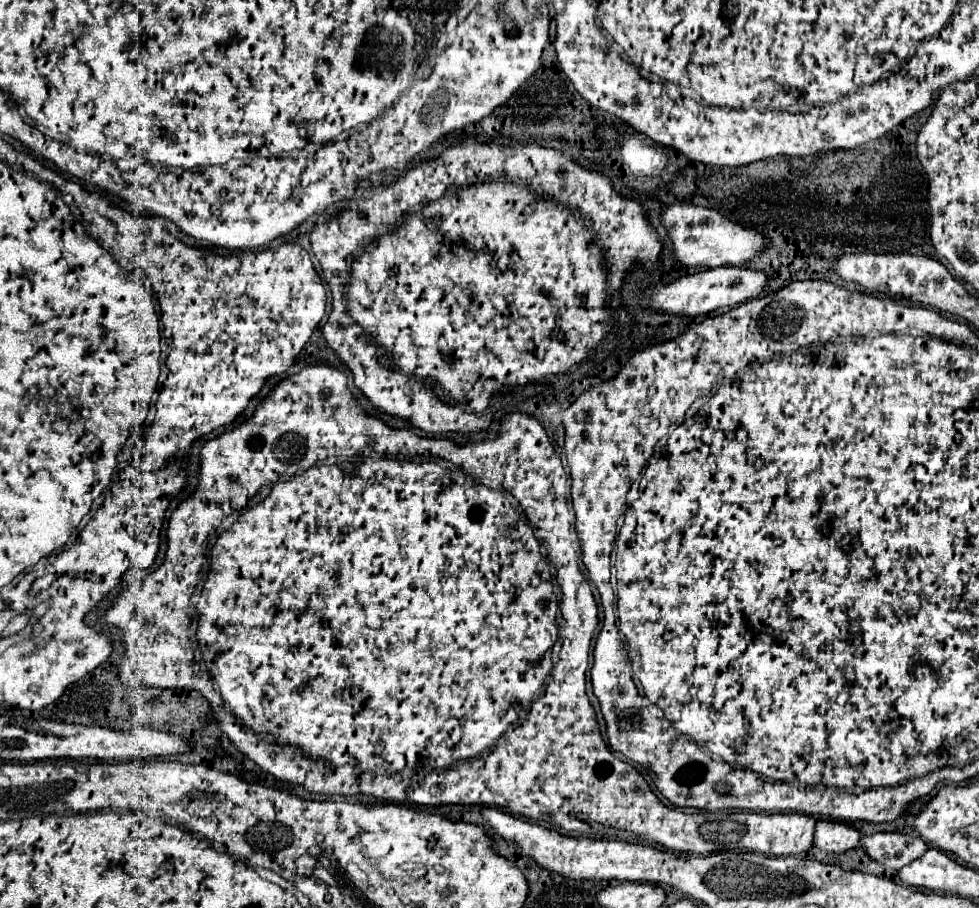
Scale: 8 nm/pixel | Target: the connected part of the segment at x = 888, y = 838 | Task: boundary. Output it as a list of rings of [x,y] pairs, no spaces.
[[[878,832],[862,836],[860,846],[872,860],[894,870],[908,866],[908,862],[914,862],[930,848],[922,838],[898,832]]]

